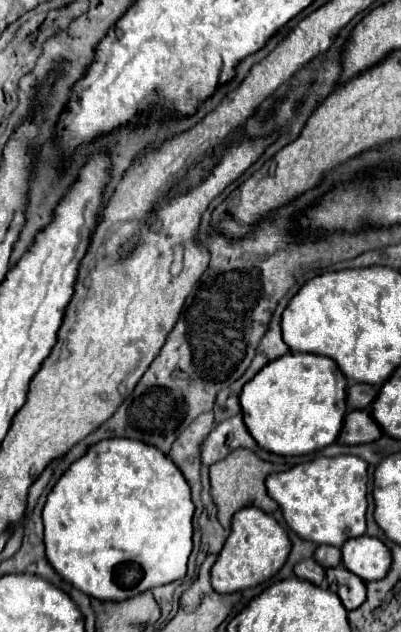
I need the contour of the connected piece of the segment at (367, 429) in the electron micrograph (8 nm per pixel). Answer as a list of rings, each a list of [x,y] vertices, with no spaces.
[[[354,410],[350,414],[346,414],[344,418],[344,426],[342,432],[338,436],[338,444],[368,444],[374,442],[382,436],[380,426],[376,426],[376,422],[372,420],[372,416],[366,410]]]

